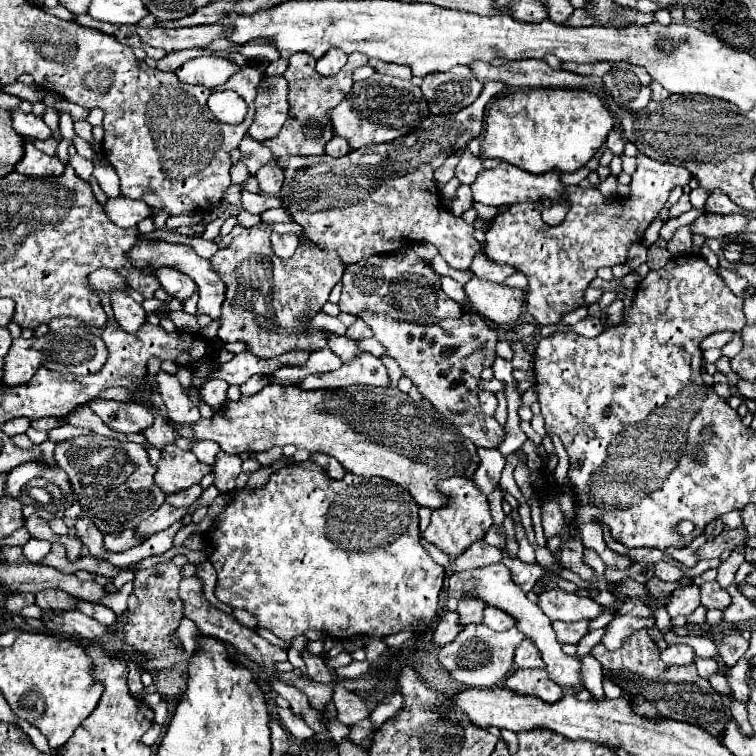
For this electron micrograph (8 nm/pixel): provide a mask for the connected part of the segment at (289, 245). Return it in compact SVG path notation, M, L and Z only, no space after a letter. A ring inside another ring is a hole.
M279 233L271 235L271 247L275 249L275 255L281 259L289 259L295 253L297 245L299 239L295 235L279 235Z

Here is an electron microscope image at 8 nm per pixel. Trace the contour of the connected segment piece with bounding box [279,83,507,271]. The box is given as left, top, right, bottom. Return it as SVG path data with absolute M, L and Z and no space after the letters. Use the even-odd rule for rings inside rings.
M487 83L477 97L477 101L465 111L451 113L451 115L431 115L427 117L421 127L393 143L379 143L373 147L355 149L345 157L295 157L287 155L281 157L281 167L285 167L285 181L281 187L283 203L291 209L293 219L303 227L305 237L317 243L321 249L337 251L345 265L357 263L371 255L385 255L403 247L409 247L415 241L429 241L437 247L439 255L459 271L467 271L475 253L481 251L481 243L473 237L475 227L465 223L461 217L451 215L439 197L439 189L433 183L433 173L437 167L443 165L447 153L455 153L457 149L465 147L471 139L475 139L483 129L483 113L487 103L501 95L507 87L503 83Z

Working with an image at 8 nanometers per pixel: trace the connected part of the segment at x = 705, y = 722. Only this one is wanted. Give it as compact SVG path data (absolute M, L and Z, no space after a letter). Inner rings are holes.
M647 629L629 635L629 639L625 639L615 651L609 651L603 643L599 643L591 649L591 655L601 663L603 677L613 679L621 691L637 691L637 695L649 699L649 703L653 703L667 719L697 725L703 731L709 731L709 735L723 739L729 721L729 701L725 703L725 697L715 693L709 681L697 675L695 663L685 667L663 663L659 659L657 643L649 637Z

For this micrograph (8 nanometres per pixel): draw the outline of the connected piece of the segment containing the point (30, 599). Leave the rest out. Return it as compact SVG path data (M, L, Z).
M13 593L7 595L5 599L5 609L13 615L17 615L25 605L33 605L35 603L35 595L33 593Z

